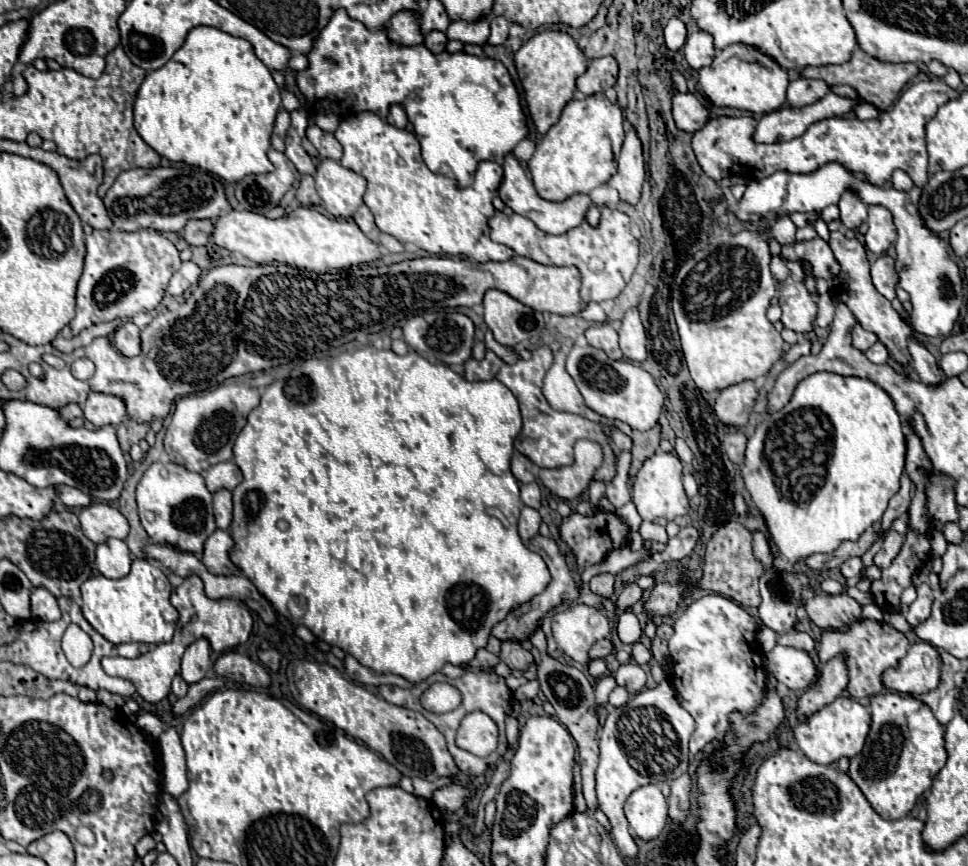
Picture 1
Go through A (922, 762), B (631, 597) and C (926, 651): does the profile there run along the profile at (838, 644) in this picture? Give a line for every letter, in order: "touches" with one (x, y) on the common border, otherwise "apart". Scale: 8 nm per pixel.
A: touches (876, 694)
B: apart
C: touches (893, 666)

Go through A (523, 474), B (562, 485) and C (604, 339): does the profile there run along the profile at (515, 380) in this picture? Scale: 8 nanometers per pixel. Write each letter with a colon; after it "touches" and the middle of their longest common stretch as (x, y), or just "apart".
A: touches (526, 457)
B: touches (573, 456)
C: apart

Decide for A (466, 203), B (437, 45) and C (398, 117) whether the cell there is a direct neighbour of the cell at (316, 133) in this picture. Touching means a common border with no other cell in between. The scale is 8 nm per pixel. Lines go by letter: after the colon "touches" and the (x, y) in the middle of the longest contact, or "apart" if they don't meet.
A: touches (340, 145)
B: apart
C: apart

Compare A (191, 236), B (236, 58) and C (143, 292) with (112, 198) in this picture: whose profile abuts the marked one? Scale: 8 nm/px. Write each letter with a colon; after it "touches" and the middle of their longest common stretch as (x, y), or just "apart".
A: touches (191, 219)
B: touches (206, 171)
C: touches (140, 229)

